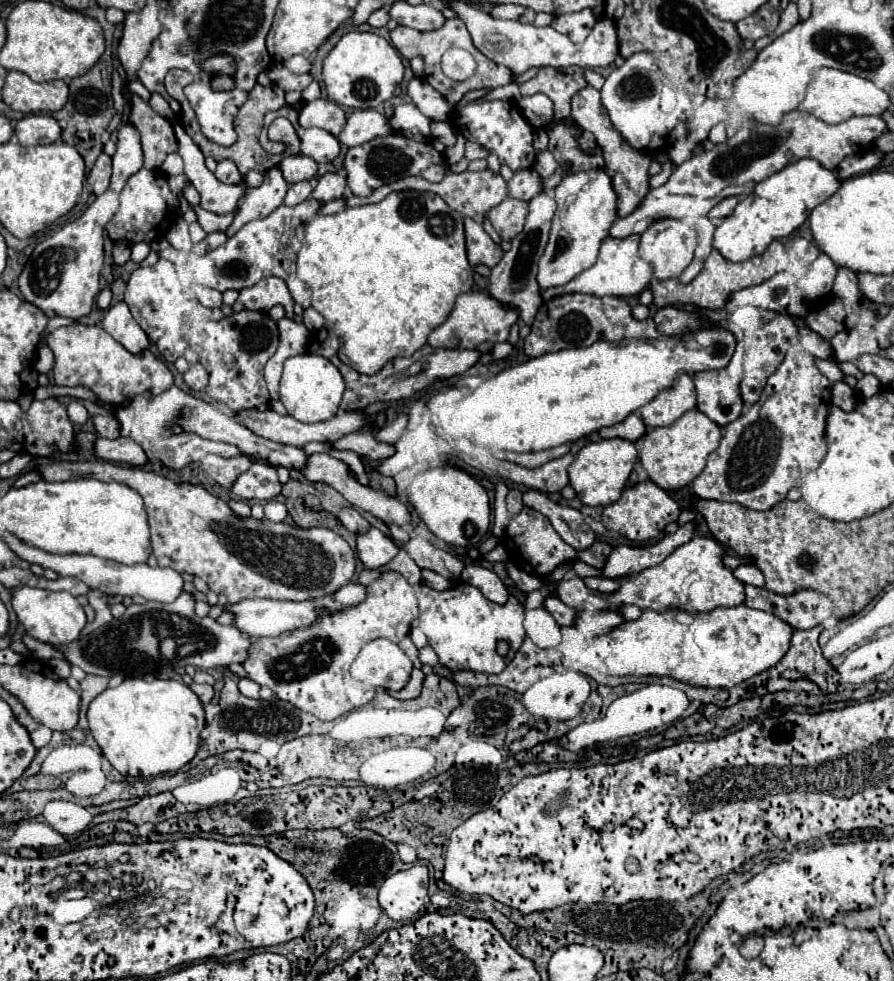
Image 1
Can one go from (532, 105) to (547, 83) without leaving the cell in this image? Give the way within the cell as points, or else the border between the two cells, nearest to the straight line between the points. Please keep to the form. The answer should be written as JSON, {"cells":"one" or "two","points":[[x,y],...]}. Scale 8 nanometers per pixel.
{"cells":"two","points":[[523,97],[532,96],[533,94],[538,93],[546,94],[553,101],[554,104],[554,122]]}

